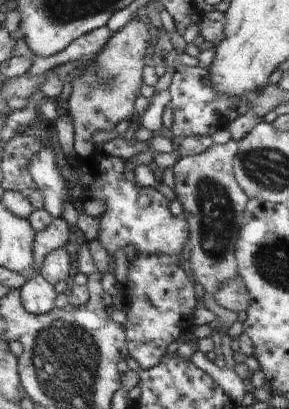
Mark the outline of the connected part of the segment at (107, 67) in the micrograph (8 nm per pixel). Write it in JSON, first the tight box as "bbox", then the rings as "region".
{"bbox":[67,16,150,158],"region":[[[134,16],[116,33],[112,33],[106,46],[86,64],[82,76],[72,80],[72,93],[67,100],[68,118],[74,124],[74,148],[78,158],[89,155],[89,146],[94,134],[116,129],[116,125],[130,120],[136,112],[134,102],[140,96],[143,70],[149,61],[146,50],[150,46],[148,26]]]}

